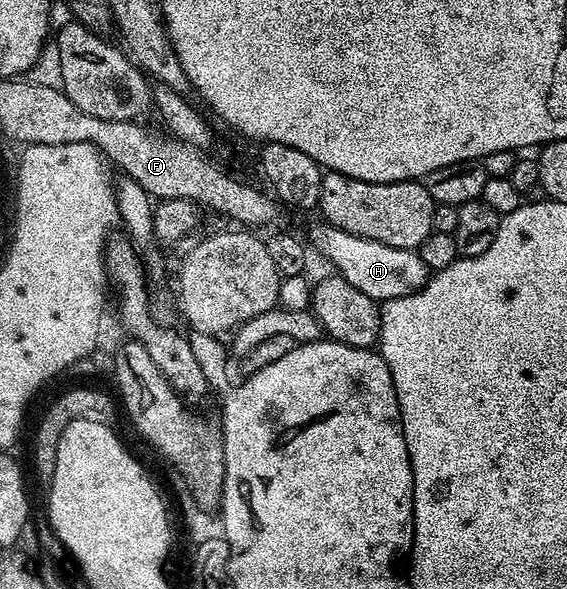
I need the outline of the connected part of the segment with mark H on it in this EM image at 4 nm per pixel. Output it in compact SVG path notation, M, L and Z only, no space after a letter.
M317 219L317 222L310 227L307 241L312 252L314 249L319 256L326 257L337 268L334 270L340 276L345 277L347 283L351 283L351 287L363 291L363 295L367 295L378 303L419 292L431 276L431 271L427 267L427 263L423 263L420 252L399 247L387 247L387 243L351 235L324 219Z

